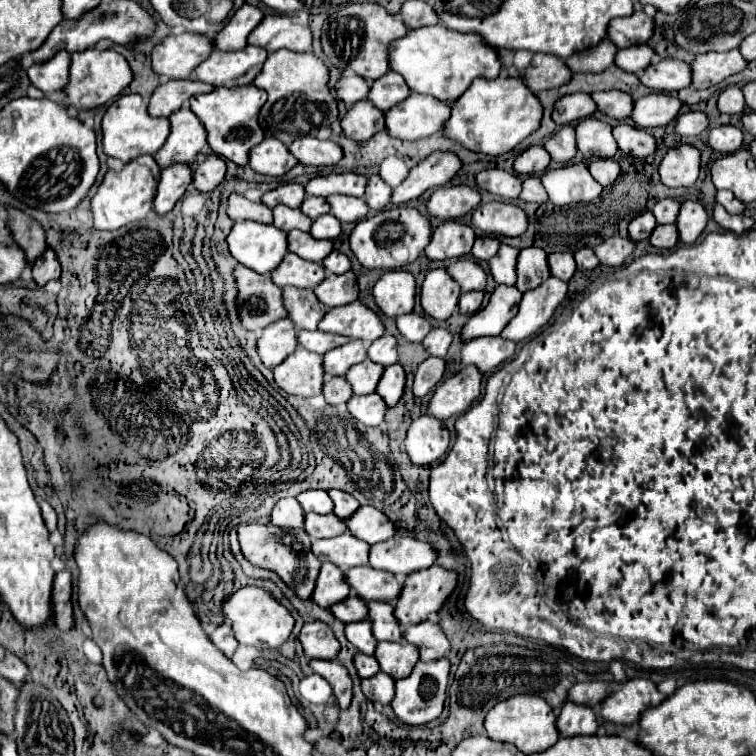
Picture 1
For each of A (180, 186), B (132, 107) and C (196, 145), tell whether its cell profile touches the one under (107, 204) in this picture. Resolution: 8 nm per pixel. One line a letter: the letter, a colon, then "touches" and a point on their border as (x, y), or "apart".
A: touches (155, 190)
B: touches (138, 156)
C: touches (156, 161)

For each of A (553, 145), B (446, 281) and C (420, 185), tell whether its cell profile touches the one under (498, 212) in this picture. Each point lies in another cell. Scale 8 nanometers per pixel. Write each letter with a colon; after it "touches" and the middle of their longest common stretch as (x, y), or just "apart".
A: apart
B: apart
C: apart

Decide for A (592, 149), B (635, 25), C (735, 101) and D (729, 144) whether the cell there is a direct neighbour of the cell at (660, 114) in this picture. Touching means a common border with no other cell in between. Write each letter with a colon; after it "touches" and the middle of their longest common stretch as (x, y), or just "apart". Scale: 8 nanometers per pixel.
A: apart
B: apart
C: apart
D: apart

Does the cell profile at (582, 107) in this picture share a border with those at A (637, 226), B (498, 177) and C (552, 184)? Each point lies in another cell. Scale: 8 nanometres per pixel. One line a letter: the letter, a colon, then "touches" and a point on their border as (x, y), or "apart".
A: apart
B: apart
C: apart

